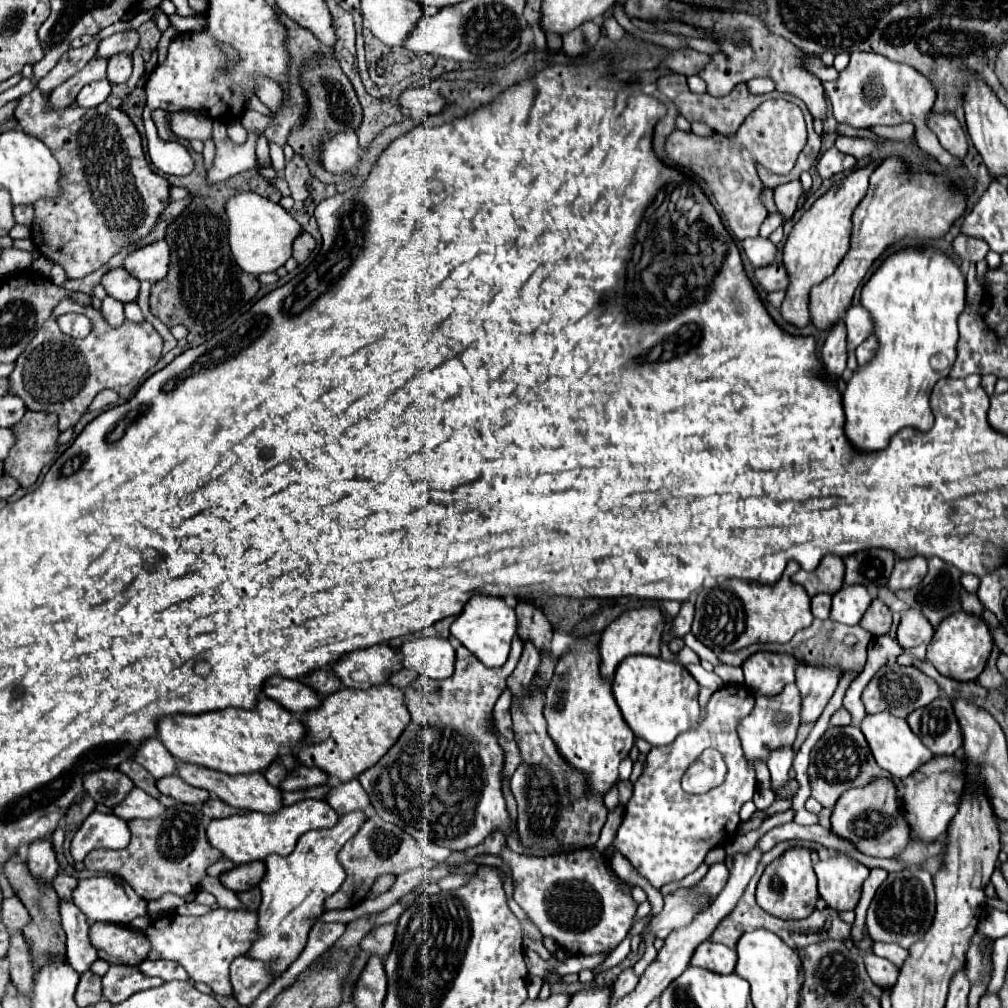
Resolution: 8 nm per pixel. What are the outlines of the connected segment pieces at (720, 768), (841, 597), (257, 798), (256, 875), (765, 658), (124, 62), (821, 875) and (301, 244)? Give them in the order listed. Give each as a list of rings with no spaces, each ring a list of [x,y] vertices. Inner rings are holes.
[[[706,749],[700,761],[686,771],[682,779],[682,789],[686,793],[706,793],[724,783],[726,771],[728,769],[723,755],[716,749]]]
[[[844,585],[832,597],[832,621],[844,625],[858,625],[862,615],[872,603],[872,595],[864,585]]]
[[[180,765],[178,775],[192,787],[202,787],[208,793],[216,795],[220,801],[236,809],[248,811],[262,811],[262,813],[278,813],[282,809],[282,791],[270,785],[264,777],[222,777],[222,773],[210,773],[210,769],[198,769],[198,765]]]
[[[252,861],[252,863],[244,863],[244,865],[238,865],[238,867],[222,873],[220,881],[224,887],[240,893],[240,891],[254,889],[262,881],[264,875],[266,875],[264,861]]]
[[[760,651],[742,663],[746,687],[754,697],[776,697],[788,683],[794,683],[794,657],[786,653]]]
[[[120,53],[118,57],[112,57],[108,61],[108,81],[112,85],[126,83],[132,75],[132,59],[126,53]]]
[[[830,855],[826,861],[818,861],[814,865],[814,871],[818,875],[818,893],[820,893],[820,897],[826,901],[828,907],[832,907],[836,911],[850,911],[858,905],[862,883],[870,873],[870,869],[866,865],[862,865],[860,861],[856,861],[848,855]]]
[[[302,233],[296,241],[294,241],[294,253],[292,257],[298,261],[298,263],[304,263],[308,259],[308,255],[314,251],[316,247],[316,241],[310,233]]]

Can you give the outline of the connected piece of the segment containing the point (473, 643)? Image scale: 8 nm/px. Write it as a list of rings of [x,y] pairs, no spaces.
[[[472,595],[472,599],[466,603],[464,611],[458,615],[458,619],[452,623],[450,633],[456,637],[466,649],[470,649],[486,667],[502,667],[510,653],[510,643],[518,631],[518,619],[512,607],[504,603],[502,597],[494,595]]]

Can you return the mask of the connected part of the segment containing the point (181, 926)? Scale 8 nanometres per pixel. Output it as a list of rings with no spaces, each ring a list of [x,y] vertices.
[[[220,907],[202,917],[166,915],[154,921],[146,929],[146,935],[152,943],[148,959],[172,959],[180,963],[188,971],[190,979],[210,985],[216,995],[232,995],[228,967],[234,957],[246,953],[260,937],[258,917],[254,911],[228,911]]]

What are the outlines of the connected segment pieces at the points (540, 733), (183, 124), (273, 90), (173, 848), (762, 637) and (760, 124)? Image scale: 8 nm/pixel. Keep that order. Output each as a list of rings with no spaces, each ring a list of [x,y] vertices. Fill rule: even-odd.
[[[526,639],[520,663],[508,677],[508,687],[514,695],[512,721],[516,735],[520,735],[520,749],[524,759],[510,783],[512,795],[518,803],[518,831],[522,833],[522,845],[532,849],[558,849],[566,845],[592,847],[598,841],[608,811],[604,807],[603,796],[586,789],[584,775],[572,769],[562,757],[558,757],[558,753],[554,753],[554,741],[550,741],[550,735],[546,733],[546,721],[542,715],[542,693],[526,693],[526,687],[534,679],[538,657],[538,649],[532,641]],[[516,701],[522,701],[522,707],[516,707]]]
[[[170,113],[170,127],[178,137],[212,139],[212,121],[202,113]]]
[[[260,79],[258,83],[258,99],[270,109],[276,111],[282,105],[282,89],[268,79]]]
[[[176,803],[174,807],[166,809],[162,817],[132,819],[128,823],[132,841],[126,849],[96,849],[94,853],[86,855],[84,865],[88,871],[106,871],[122,877],[146,903],[160,899],[164,893],[186,897],[188,893],[198,891],[200,881],[206,877],[206,869],[222,857],[222,853],[208,843],[202,817],[204,815],[196,805]]]
[[[790,561],[780,581],[764,585],[758,581],[742,579],[718,579],[718,585],[700,589],[696,595],[696,613],[692,623],[694,637],[718,651],[736,651],[754,643],[786,643],[796,631],[812,623],[810,597],[802,585],[792,583],[792,575],[800,569],[796,561]]]
[[[786,99],[764,101],[746,121],[740,125],[736,135],[712,135],[700,137],[690,131],[672,131],[666,139],[666,163],[676,169],[684,169],[684,173],[698,183],[704,185],[706,195],[714,197],[716,209],[720,213],[726,229],[738,239],[744,241],[748,237],[758,237],[758,229],[766,219],[768,211],[762,203],[762,181],[758,177],[756,165],[770,169],[772,173],[786,175],[796,163],[798,153],[806,145],[806,123],[798,105]]]

